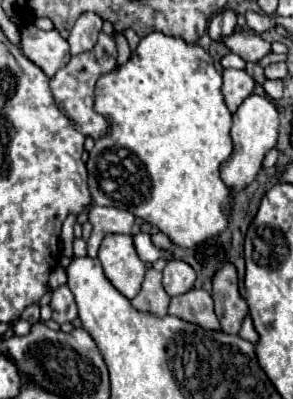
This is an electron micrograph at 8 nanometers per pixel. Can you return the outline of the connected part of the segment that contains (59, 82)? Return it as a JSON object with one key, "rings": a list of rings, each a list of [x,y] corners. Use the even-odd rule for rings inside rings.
{"rings":[[[100,34],[96,46],[88,52],[82,52],[78,56],[72,56],[72,62],[68,62],[62,70],[58,70],[58,76],[54,76],[50,80],[50,88],[52,88],[52,94],[58,102],[58,106],[64,108],[64,112],[68,114],[68,118],[76,124],[76,128],[84,134],[84,136],[90,136],[94,140],[102,138],[108,130],[108,122],[102,114],[98,114],[94,110],[94,90],[96,90],[96,82],[112,72],[116,66],[116,42],[112,36],[106,36],[106,34]]]}

